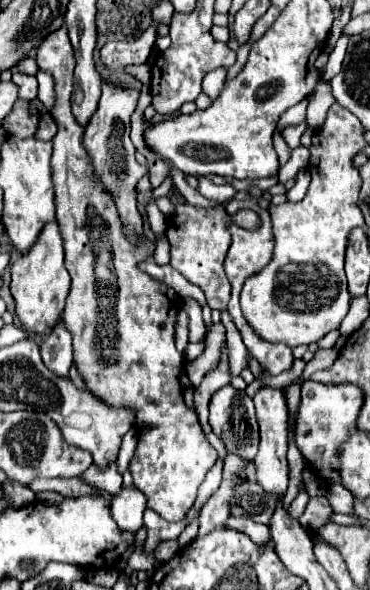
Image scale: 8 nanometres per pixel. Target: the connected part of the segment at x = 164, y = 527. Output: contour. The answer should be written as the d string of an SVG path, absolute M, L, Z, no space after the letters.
M145 510L145 526L147 526L147 538L145 538L145 544L141 546L141 552L145 556L153 556L155 548L165 542L165 540L175 540L183 528L188 525L185 519L178 522L165 522L161 520L161 516L153 510Z

